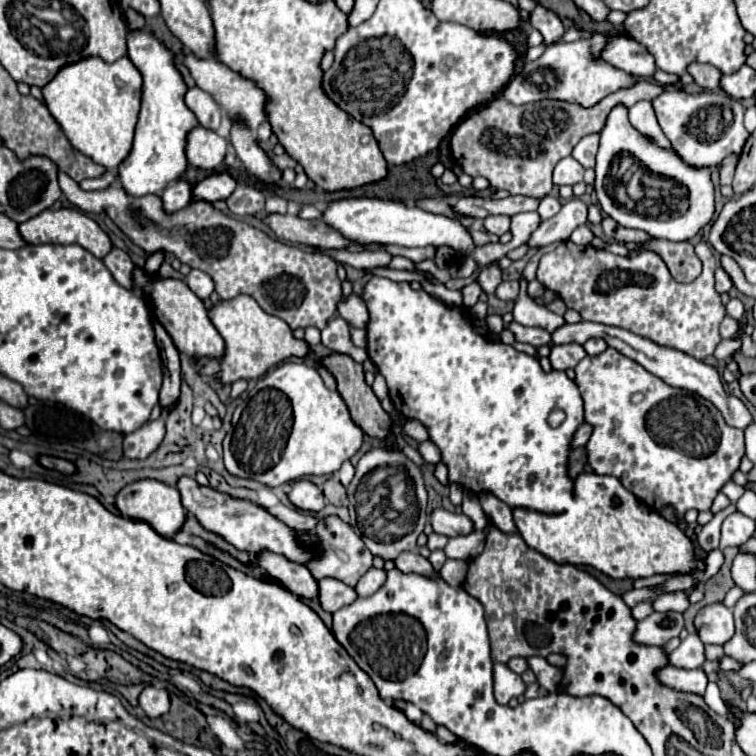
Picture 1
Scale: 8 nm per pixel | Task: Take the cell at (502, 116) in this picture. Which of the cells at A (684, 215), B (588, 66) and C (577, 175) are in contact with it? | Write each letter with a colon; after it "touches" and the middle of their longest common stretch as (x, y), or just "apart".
A: touches (609, 113)
B: touches (564, 100)
C: touches (553, 169)

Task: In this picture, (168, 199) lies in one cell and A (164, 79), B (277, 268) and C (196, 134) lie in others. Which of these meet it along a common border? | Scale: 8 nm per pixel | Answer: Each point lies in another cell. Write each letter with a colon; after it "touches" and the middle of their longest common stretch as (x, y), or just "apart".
A: touches (168, 184)
B: touches (171, 213)
C: apart

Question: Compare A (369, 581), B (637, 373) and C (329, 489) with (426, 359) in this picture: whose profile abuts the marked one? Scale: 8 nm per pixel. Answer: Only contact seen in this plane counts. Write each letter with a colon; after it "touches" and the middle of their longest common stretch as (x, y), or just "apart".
A: apart
B: touches (581, 398)
C: apart

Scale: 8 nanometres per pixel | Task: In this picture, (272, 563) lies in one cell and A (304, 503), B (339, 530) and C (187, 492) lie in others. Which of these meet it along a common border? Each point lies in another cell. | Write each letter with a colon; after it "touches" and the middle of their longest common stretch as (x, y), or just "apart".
A: apart
B: touches (310, 573)
C: touches (279, 554)

